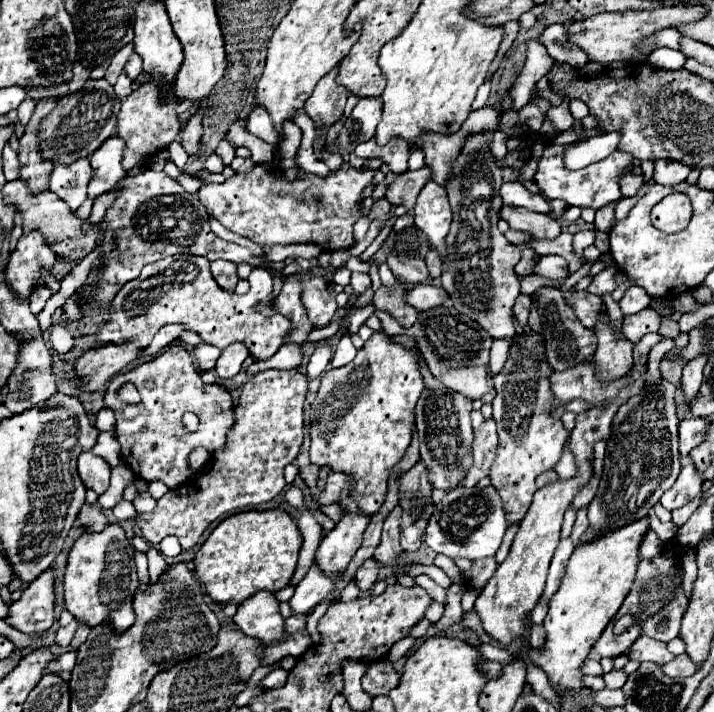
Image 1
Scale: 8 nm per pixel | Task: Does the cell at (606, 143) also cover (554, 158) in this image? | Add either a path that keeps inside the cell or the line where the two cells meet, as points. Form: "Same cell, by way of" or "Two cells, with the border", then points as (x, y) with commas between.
Two cells, with the border (570, 146), (566, 149), (564, 155), (564, 163), (569, 170), (580, 170), (592, 163), (597, 163), (614, 153), (618, 148)

